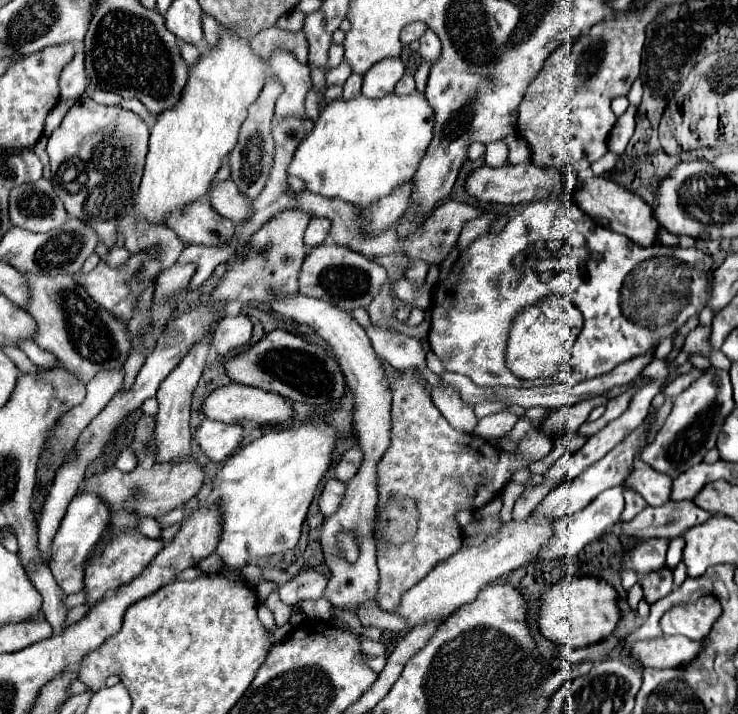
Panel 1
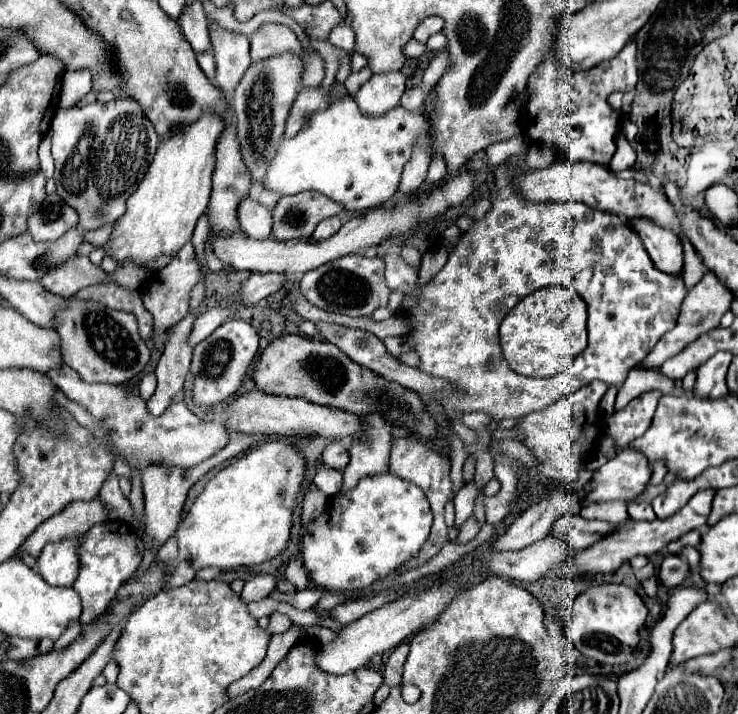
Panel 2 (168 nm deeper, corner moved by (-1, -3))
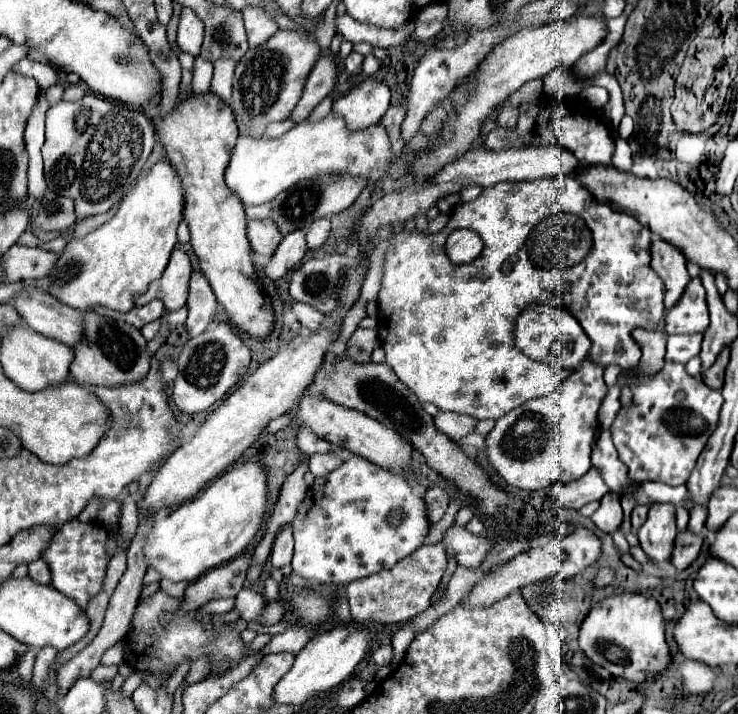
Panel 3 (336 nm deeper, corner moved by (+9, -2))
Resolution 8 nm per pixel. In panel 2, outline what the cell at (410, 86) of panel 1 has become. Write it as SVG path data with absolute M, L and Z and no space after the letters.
M408 88L400 100L400 106L410 112L418 112L422 108L422 102L424 102L424 92L420 88Z

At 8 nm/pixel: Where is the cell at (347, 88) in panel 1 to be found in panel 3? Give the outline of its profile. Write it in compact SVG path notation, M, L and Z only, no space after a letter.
M352 51L352 53L348 55L348 59L346 59L346 73L352 75L352 77L354 77L354 75L360 75L360 71L362 71L362 59L364 59L364 57L362 57L360 53L354 53L354 51Z

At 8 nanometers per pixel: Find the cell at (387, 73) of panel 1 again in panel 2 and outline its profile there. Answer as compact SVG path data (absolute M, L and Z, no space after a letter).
M392 72L392 74L374 74L354 96L358 108L362 114L366 116L380 116L386 114L388 110L396 108L400 104L400 96L404 94L404 76L400 72Z

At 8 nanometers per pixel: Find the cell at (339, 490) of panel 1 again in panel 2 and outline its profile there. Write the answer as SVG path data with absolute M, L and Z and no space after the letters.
M322 468L318 470L318 474L314 476L314 484L326 494L326 496L334 496L340 486L342 486L342 470L334 470L334 468Z

